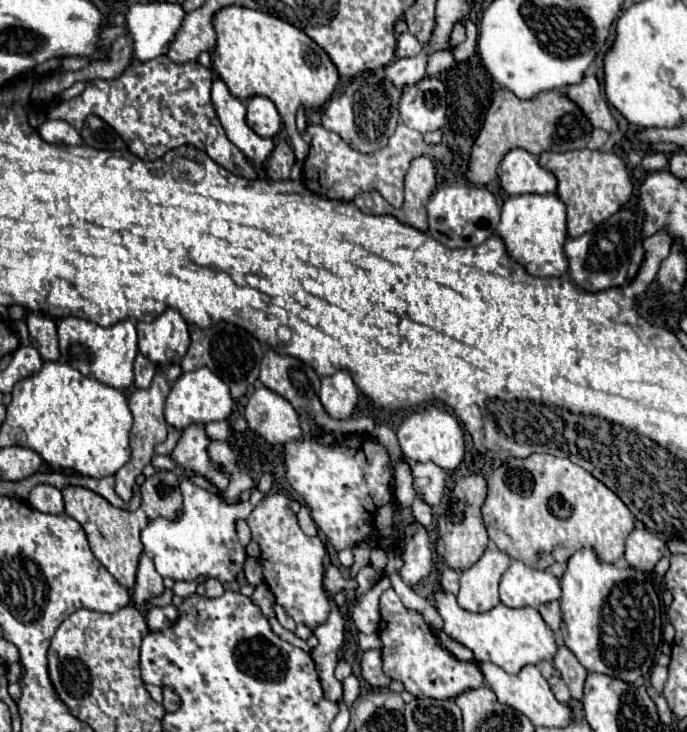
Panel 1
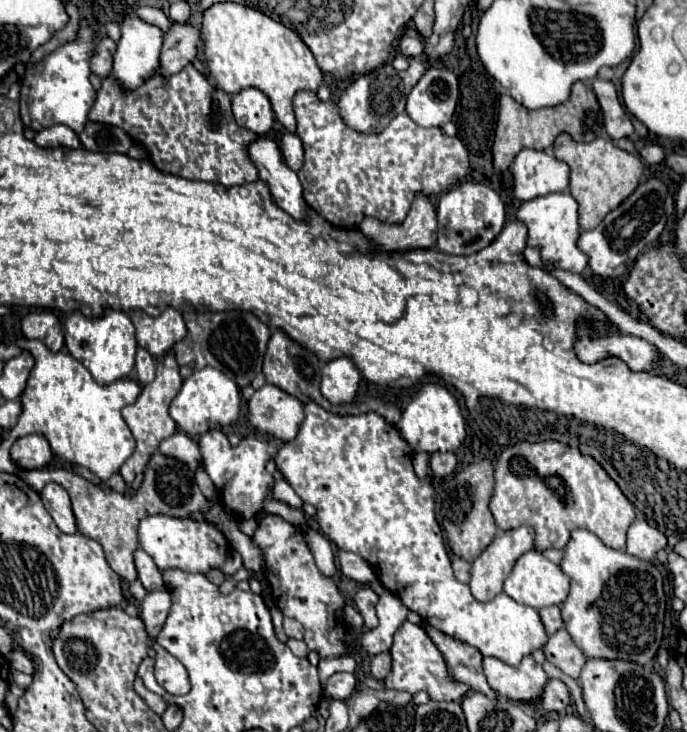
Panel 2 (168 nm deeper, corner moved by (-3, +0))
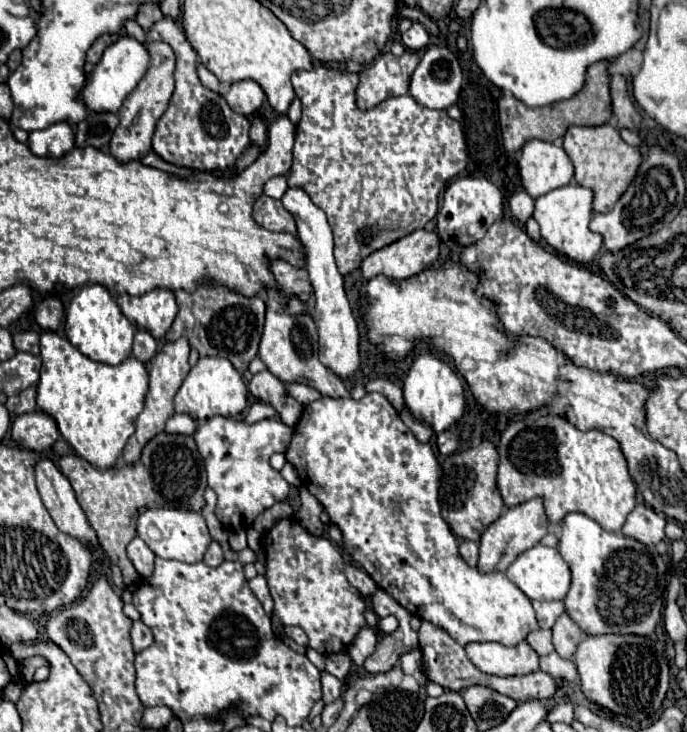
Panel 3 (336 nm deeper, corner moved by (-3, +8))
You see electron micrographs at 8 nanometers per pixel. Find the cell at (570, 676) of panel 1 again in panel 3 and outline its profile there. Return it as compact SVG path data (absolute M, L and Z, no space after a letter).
M563 613L555 621L555 625L553 625L553 645L555 645L555 651L561 657L571 659L575 655L575 649L577 649L581 639L583 639L583 631L577 627L577 623L567 613Z

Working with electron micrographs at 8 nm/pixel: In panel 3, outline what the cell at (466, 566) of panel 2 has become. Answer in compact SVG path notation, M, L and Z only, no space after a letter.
M461 539L459 541L459 553L461 553L461 557L471 567L475 567L477 565L477 559L479 559L479 543L477 541L465 541L465 539Z

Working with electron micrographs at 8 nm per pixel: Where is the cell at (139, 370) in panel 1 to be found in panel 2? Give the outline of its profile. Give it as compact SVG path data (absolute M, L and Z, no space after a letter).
M137 349L135 371L137 371L139 383L143 383L143 385L147 385L155 379L155 359L145 349Z

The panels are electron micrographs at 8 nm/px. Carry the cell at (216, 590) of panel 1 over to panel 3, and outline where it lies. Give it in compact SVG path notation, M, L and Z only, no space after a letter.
M211 541L211 545L207 547L207 553L205 553L205 559L203 559L207 565L211 567L217 567L223 563L223 551L221 551L221 545L217 541Z

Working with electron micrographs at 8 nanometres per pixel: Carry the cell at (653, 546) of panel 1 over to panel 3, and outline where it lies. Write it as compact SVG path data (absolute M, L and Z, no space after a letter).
M641 503L629 513L621 533L645 545L655 545L665 539L665 517L657 515L651 507Z

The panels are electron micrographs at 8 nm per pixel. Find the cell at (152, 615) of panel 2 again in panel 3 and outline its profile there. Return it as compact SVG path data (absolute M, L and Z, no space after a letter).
M137 621L131 627L131 643L133 643L133 651L141 653L145 647L149 647L153 643L153 633L149 631L149 627L145 627L141 621Z

